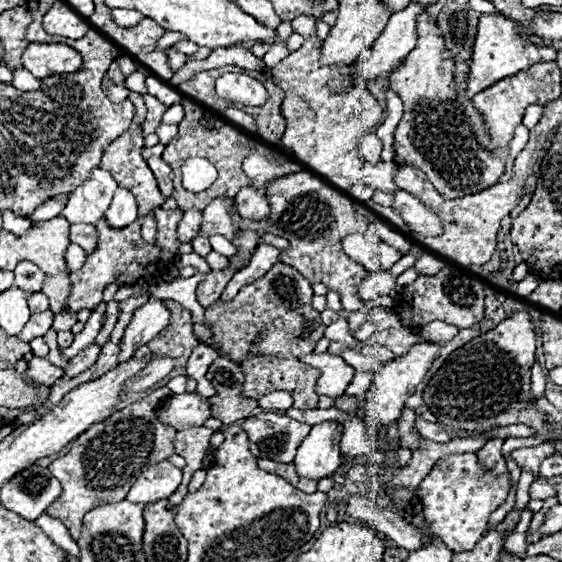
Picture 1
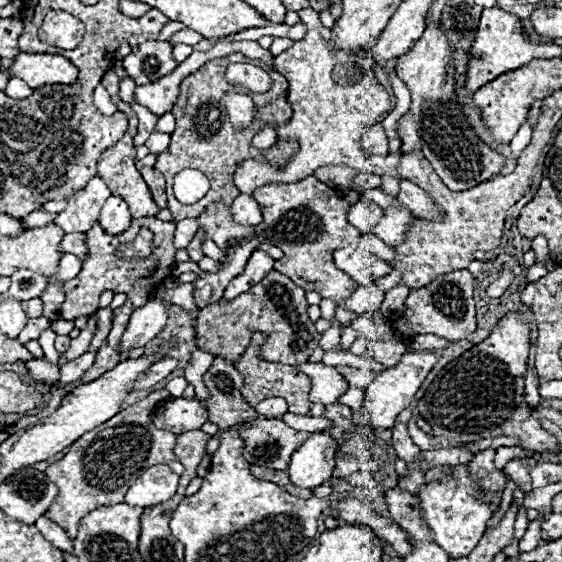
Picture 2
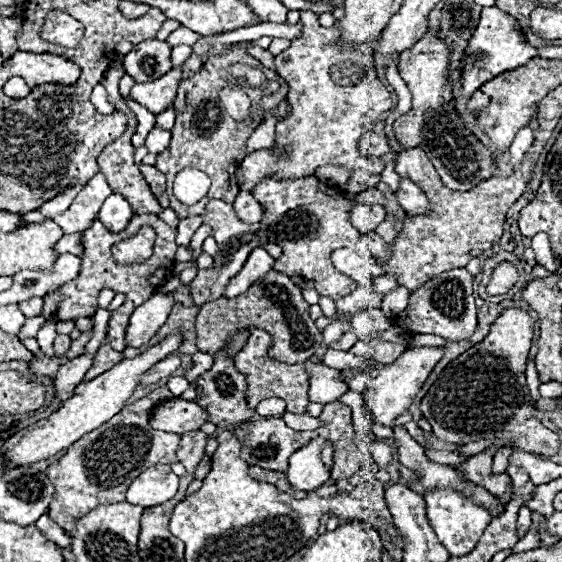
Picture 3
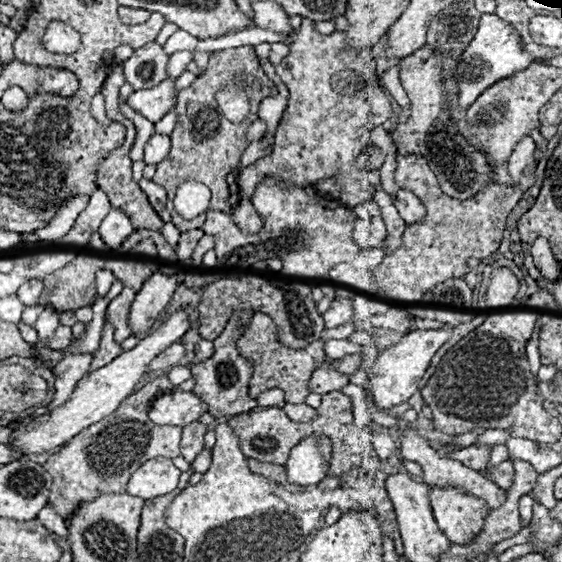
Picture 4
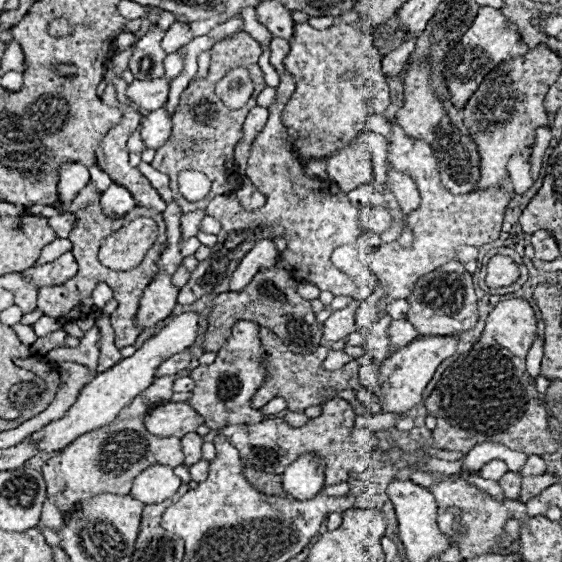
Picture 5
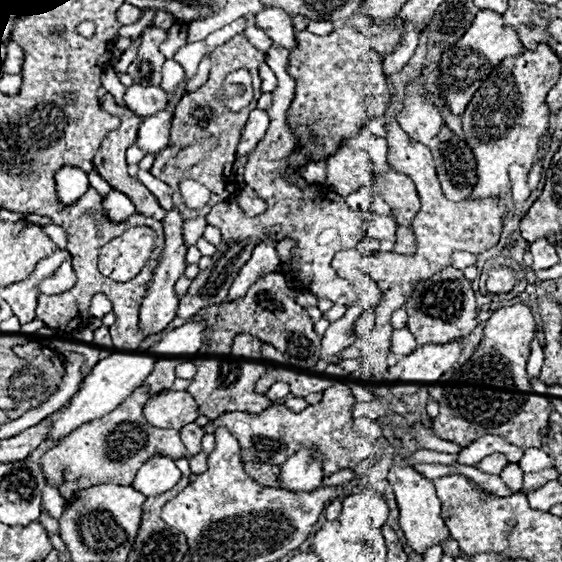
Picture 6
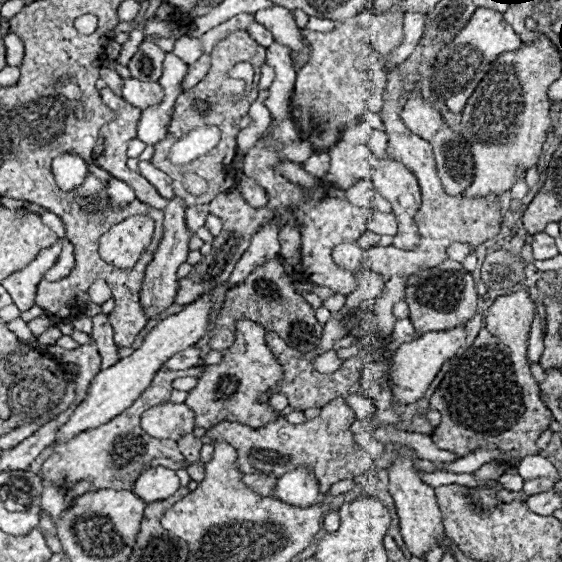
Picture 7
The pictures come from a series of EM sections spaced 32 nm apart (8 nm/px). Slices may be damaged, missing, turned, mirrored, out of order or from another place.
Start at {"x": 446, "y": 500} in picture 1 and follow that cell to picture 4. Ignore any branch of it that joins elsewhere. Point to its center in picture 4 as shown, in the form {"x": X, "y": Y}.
{"x": 459, "y": 517}

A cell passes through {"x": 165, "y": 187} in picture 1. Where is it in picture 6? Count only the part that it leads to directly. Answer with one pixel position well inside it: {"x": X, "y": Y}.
{"x": 163, "y": 193}

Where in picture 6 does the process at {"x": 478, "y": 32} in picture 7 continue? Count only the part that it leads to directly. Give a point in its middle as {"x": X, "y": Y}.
{"x": 490, "y": 42}

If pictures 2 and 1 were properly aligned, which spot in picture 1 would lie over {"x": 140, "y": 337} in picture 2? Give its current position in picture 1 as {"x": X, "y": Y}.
{"x": 142, "y": 334}

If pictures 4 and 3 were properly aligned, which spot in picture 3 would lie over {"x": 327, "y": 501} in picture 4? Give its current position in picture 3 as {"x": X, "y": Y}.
{"x": 327, "y": 508}

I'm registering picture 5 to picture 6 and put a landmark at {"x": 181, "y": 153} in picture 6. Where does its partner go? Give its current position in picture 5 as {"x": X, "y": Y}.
{"x": 181, "y": 145}

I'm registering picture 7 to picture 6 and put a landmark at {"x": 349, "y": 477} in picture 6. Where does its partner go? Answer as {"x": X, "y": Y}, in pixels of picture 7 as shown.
{"x": 348, "y": 489}

